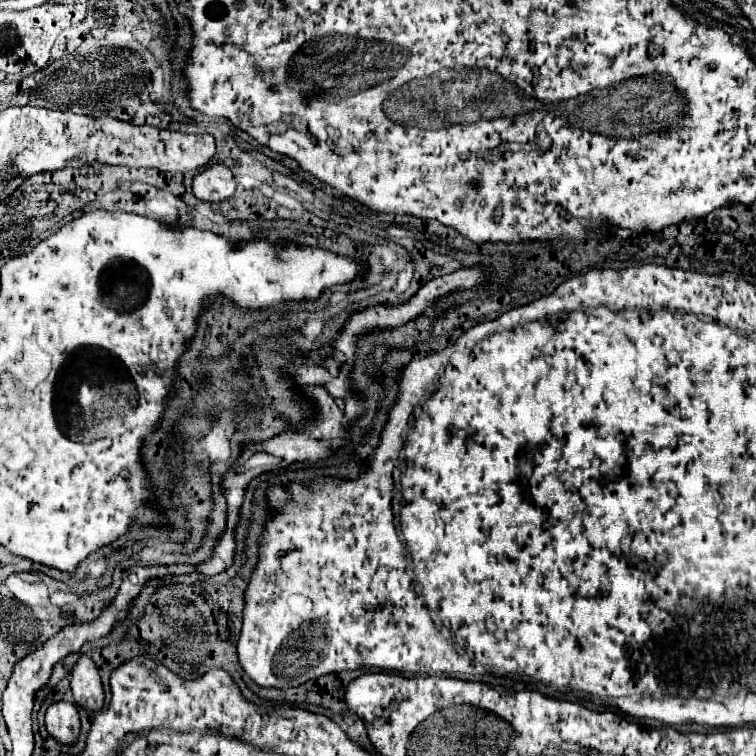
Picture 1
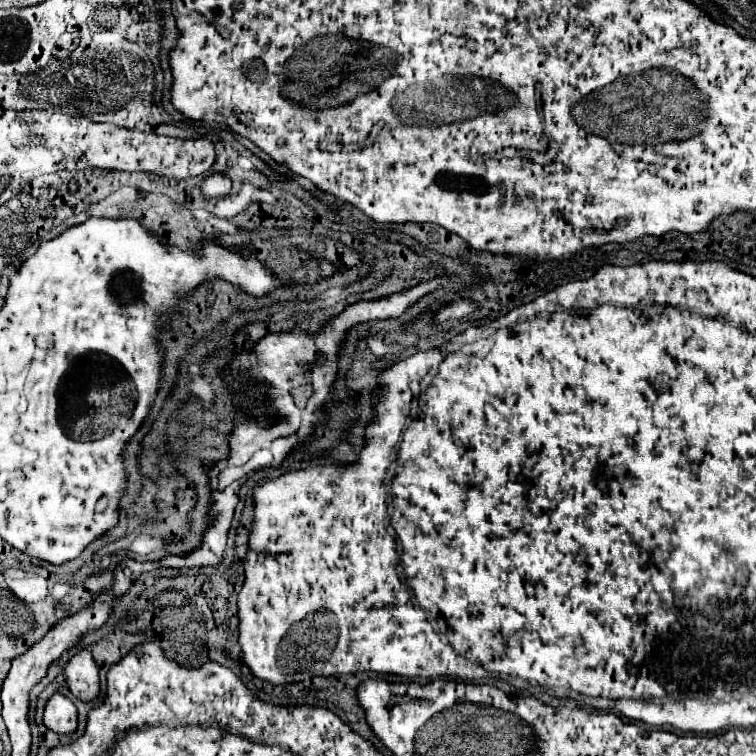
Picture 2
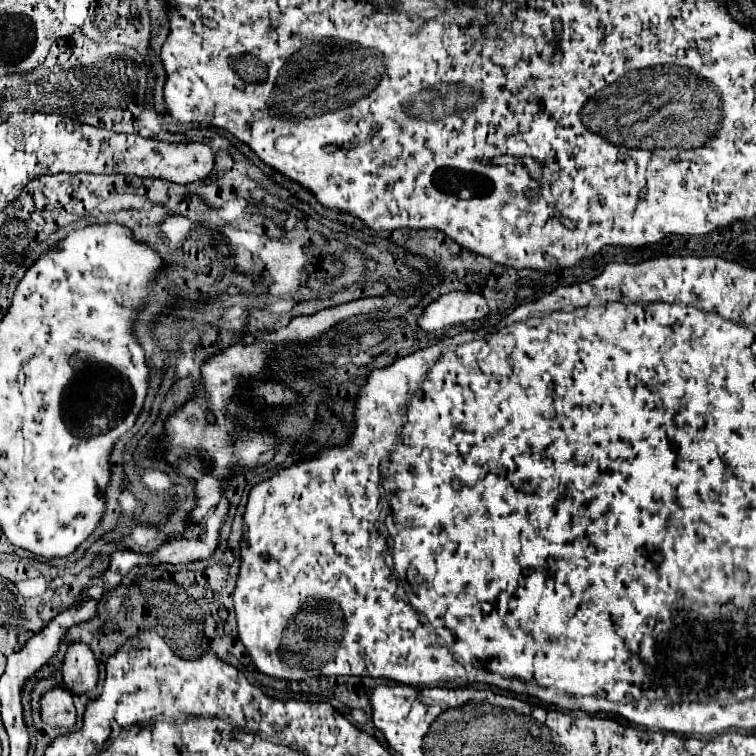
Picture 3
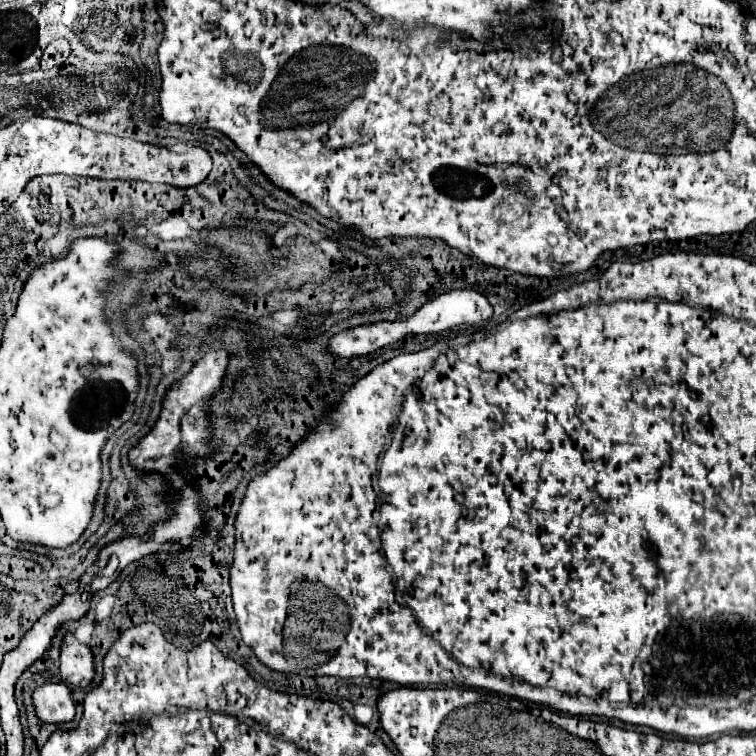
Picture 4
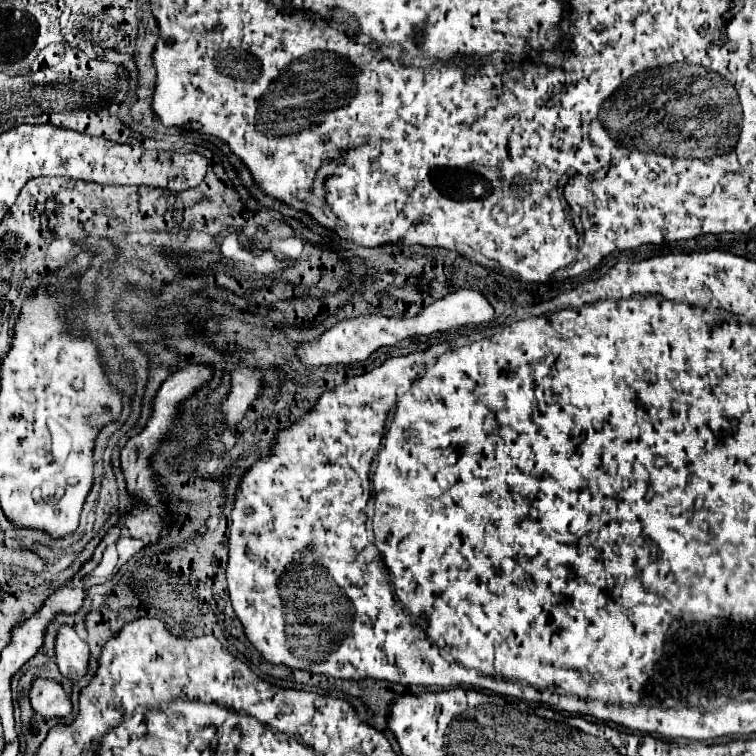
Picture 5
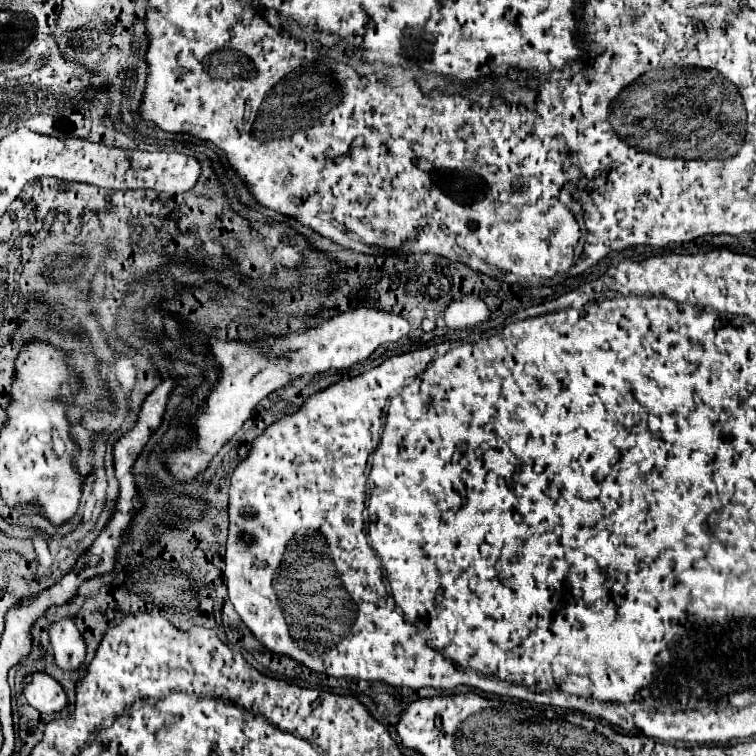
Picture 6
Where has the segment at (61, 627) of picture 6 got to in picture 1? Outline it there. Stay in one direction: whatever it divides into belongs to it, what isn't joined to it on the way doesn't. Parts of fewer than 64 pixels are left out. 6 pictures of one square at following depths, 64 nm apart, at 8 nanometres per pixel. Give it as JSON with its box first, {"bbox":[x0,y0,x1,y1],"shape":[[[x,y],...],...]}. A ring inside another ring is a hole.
{"bbox":[70,656,104,712],"shape":[[[82,656],[78,660],[78,664],[74,666],[74,670],[70,674],[70,686],[74,692],[76,706],[84,708],[86,712],[102,710],[102,706],[104,706],[102,680],[100,680],[96,664],[88,656]]]}

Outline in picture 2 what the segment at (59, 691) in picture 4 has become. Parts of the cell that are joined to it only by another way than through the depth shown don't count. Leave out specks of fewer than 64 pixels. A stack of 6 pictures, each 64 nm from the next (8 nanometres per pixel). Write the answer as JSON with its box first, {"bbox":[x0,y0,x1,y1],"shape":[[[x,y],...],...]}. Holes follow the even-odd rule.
{"bbox":[44,694,78,734],"shape":[[[54,694],[44,710],[44,726],[56,734],[76,732],[78,714],[74,702],[62,694]]]}

